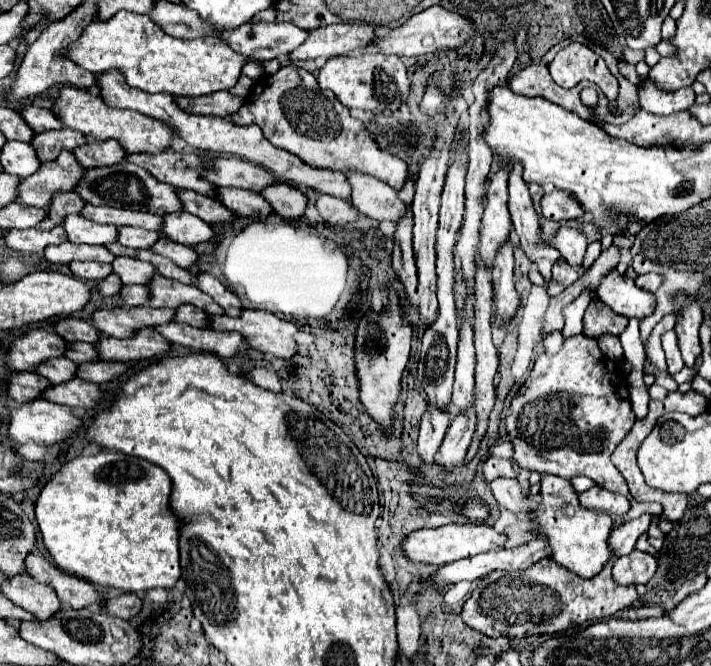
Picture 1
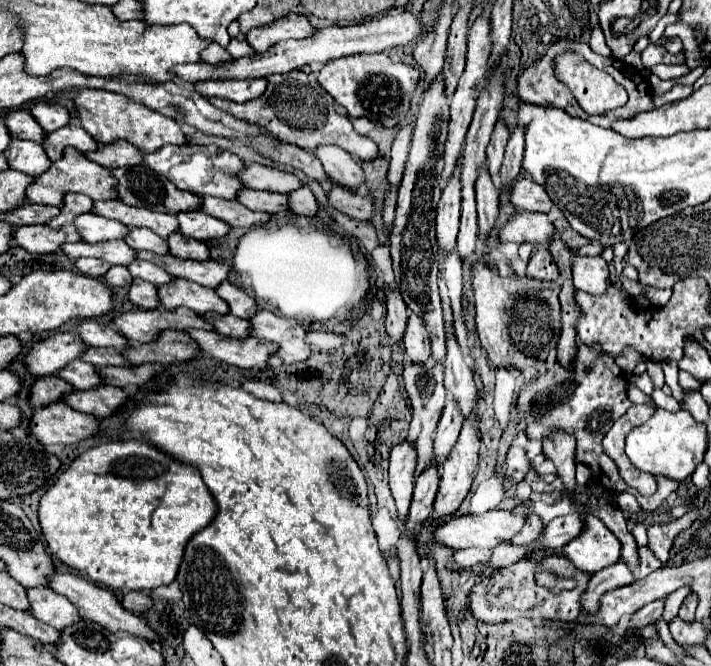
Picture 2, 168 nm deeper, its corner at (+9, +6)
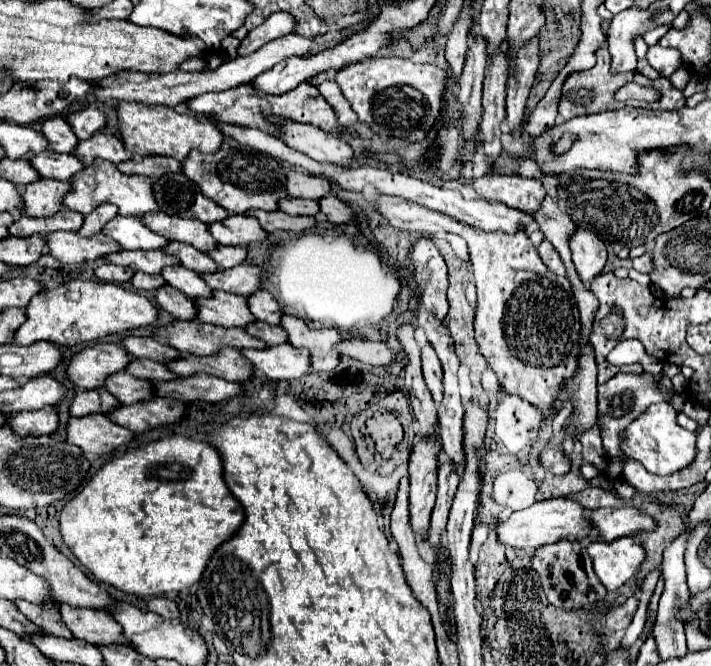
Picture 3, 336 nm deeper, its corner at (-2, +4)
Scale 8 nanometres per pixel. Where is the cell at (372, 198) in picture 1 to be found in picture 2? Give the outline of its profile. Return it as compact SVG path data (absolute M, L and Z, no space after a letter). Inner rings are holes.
M336 146L316 148L314 154L322 162L322 166L326 170L326 176L334 184L338 184L338 186L342 186L350 192L356 192L364 184L362 166L348 152L344 152L342 148L336 148Z

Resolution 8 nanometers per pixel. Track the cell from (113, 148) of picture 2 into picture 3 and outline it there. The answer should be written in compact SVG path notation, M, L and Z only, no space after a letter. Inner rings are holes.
M145 156L141 160L127 160L117 164L117 168L125 174L141 174L141 176L151 176L159 178L169 172L181 172L183 164L175 158L157 158L157 156Z

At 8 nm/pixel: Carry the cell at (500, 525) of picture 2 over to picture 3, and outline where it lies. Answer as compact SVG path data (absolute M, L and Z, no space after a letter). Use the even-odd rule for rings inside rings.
M551 498L543 502L535 502L533 506L513 512L511 518L505 522L499 522L497 526L499 540L503 544L509 544L513 548L523 550L535 550L545 544L555 544L559 540L589 540L589 542L605 542L605 538L599 534L599 530L589 522L589 512L571 498Z

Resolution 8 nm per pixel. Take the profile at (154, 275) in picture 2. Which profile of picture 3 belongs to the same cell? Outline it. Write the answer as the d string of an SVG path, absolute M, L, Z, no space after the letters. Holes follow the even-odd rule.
M169 266L161 272L161 276L167 278L167 284L175 286L177 290L183 290L189 298L211 298L213 294L213 290L197 272L187 270L183 266Z

